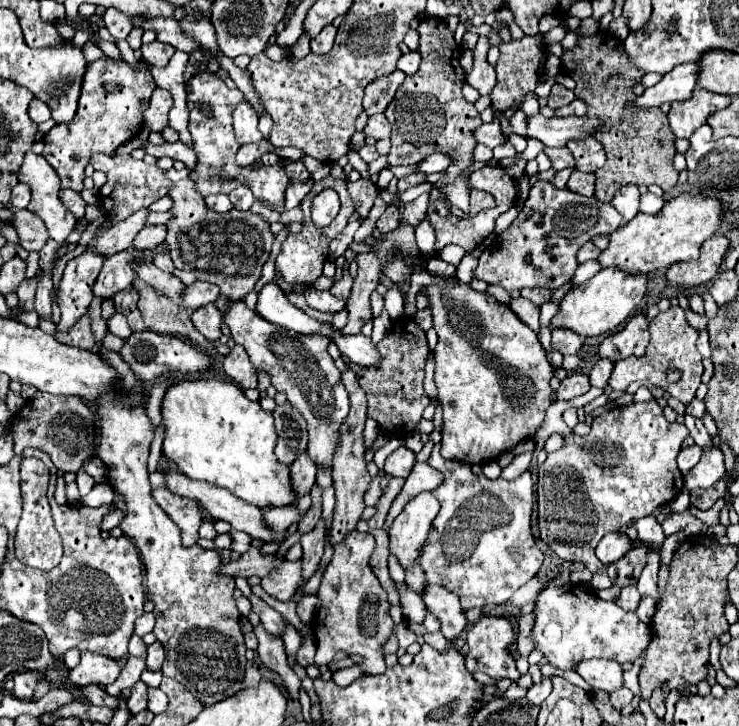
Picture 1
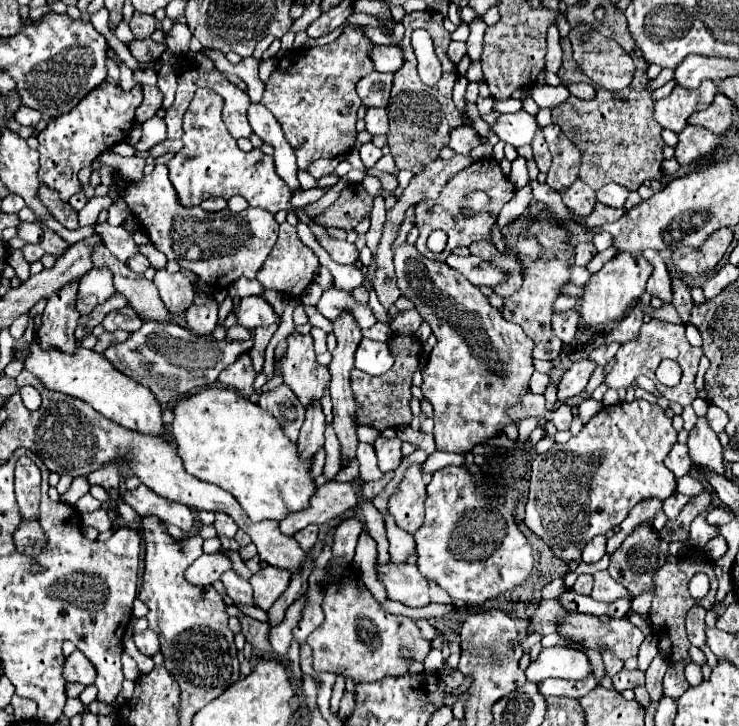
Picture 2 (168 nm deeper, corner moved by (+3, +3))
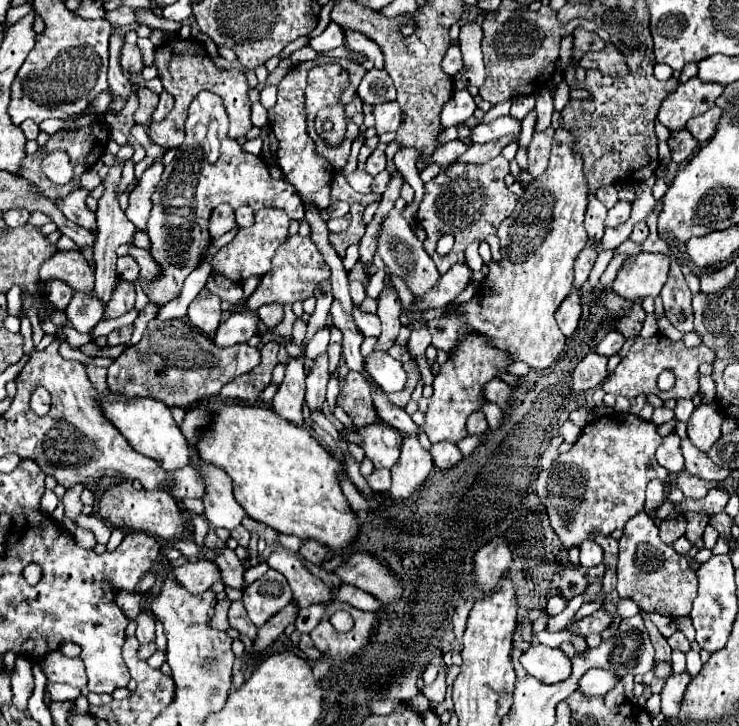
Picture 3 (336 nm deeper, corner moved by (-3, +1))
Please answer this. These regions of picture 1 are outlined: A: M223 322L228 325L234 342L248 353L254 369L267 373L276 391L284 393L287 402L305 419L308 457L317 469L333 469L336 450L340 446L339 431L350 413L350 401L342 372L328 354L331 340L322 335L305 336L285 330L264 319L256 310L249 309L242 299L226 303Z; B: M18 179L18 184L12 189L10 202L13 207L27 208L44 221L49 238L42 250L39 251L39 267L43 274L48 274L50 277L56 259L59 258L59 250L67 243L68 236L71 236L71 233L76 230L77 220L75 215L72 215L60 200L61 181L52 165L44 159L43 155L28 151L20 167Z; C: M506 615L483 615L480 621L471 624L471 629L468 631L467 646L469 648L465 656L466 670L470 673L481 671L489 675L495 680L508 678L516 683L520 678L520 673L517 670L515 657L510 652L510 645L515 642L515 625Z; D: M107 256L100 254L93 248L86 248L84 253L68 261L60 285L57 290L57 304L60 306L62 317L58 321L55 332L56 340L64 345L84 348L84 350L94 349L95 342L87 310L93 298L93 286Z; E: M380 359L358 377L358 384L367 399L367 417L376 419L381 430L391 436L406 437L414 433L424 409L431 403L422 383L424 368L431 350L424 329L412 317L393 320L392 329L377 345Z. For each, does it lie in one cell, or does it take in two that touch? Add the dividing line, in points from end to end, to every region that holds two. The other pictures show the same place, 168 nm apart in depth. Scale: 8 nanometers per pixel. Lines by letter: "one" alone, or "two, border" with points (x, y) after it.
A: one
B: two, border (19, 182), (24, 182), (30, 189), (31, 195), (27, 207)
C: one
D: two, border (86, 314), (68, 330), (57, 330)
E: one

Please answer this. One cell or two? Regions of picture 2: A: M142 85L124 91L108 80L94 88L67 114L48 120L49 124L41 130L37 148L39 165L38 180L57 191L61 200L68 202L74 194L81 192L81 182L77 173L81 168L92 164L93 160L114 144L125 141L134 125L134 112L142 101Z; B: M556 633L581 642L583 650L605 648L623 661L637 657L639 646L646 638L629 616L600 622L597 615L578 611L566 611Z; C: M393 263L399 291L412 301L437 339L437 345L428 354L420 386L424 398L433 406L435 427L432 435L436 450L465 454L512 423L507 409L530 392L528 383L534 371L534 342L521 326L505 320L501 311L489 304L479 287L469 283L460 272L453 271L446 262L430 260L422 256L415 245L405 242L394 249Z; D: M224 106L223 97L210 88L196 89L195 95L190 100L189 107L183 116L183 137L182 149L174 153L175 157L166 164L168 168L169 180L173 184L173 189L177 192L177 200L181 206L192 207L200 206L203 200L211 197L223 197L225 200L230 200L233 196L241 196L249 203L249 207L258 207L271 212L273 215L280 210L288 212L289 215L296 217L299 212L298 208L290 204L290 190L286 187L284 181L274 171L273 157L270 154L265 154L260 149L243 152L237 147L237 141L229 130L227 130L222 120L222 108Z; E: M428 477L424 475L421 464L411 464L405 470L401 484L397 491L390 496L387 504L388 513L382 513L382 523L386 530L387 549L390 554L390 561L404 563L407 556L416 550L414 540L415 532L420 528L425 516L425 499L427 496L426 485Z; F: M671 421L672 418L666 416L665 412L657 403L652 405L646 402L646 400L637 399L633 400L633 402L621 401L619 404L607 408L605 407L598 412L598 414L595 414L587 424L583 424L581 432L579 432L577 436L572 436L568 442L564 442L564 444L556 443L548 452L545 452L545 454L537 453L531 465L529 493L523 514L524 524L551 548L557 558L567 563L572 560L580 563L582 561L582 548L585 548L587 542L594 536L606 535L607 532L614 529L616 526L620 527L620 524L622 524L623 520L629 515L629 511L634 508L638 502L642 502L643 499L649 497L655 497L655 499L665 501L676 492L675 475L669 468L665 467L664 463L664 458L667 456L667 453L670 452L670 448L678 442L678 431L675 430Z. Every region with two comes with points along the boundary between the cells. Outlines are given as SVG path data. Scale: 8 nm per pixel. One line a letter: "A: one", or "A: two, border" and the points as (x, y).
A: one
B: one
C: one
D: one
E: two, border (387, 513), (403, 529), (413, 535)
F: one

